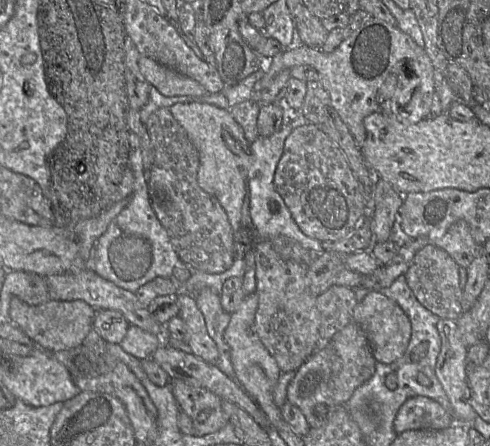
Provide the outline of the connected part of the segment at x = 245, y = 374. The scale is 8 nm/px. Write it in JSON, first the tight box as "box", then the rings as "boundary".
{"box":[223,292,284,429],"boundary":[[[256,292],[245,295],[239,307],[230,314],[230,321],[223,338],[230,347],[231,363],[235,371],[235,380],[241,384],[258,402],[266,414],[269,425],[276,429],[283,420],[281,408],[273,399],[273,390],[284,372],[281,372],[275,358],[269,353],[255,332],[255,314],[258,306]]]}

